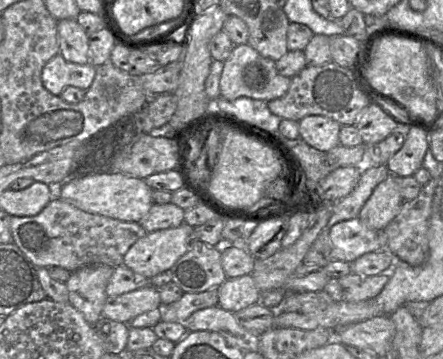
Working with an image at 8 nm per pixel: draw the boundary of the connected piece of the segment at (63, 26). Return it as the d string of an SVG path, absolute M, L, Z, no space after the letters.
M76 19L57 22L60 54L66 61L76 64L89 62L89 38Z

